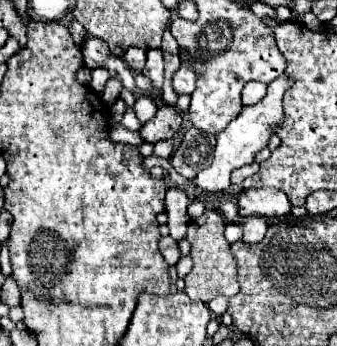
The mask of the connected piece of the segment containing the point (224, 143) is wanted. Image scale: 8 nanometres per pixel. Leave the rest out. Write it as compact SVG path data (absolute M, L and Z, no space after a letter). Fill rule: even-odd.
M281 75L275 81L271 81L269 87L267 87L267 95L257 105L243 107L243 111L237 115L237 119L231 121L221 133L217 133L217 151L215 151L213 163L195 177L195 185L199 189L211 191L211 193L229 189L229 185L231 185L231 179L229 179L231 171L237 169L237 167L243 167L243 165L251 163L253 157L255 157L255 153L261 151L263 147L267 147L269 135L273 133L271 125L279 123L281 117L283 117L281 99L283 99L283 93L285 93L287 87L289 87L289 79L285 75Z

